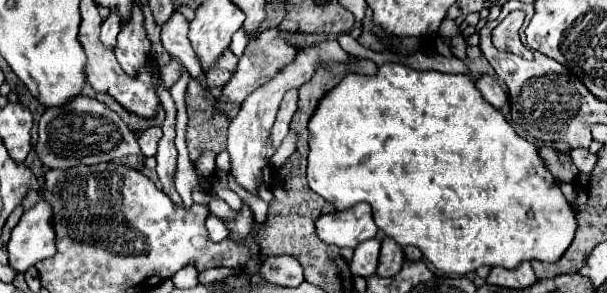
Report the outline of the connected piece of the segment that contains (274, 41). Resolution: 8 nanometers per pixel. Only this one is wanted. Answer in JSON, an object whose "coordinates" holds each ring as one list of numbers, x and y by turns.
{"coordinates":[[271,28,267,32,263,32,255,42,249,42,243,56,239,58,237,70,233,72,233,78,229,80,229,84,225,84,225,88,221,90,219,102,229,102,229,104,241,104,241,100,245,100,245,96,249,96,253,90,257,90,261,84,265,84,267,80,271,80,285,64,291,64,297,58,297,52,301,52,301,48,289,44,287,40,281,38,281,32,278,28]]}

